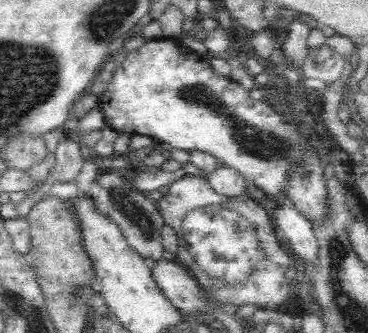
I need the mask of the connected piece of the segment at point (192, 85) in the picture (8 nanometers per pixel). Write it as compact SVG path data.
M161 38L128 52L97 104L105 122L119 133L151 136L156 144L207 152L237 170L245 180L252 180L270 199L285 196L288 170L302 160L302 135L296 126L286 124L266 101L252 99L249 91L231 78L217 74L209 60L183 46L178 38Z

